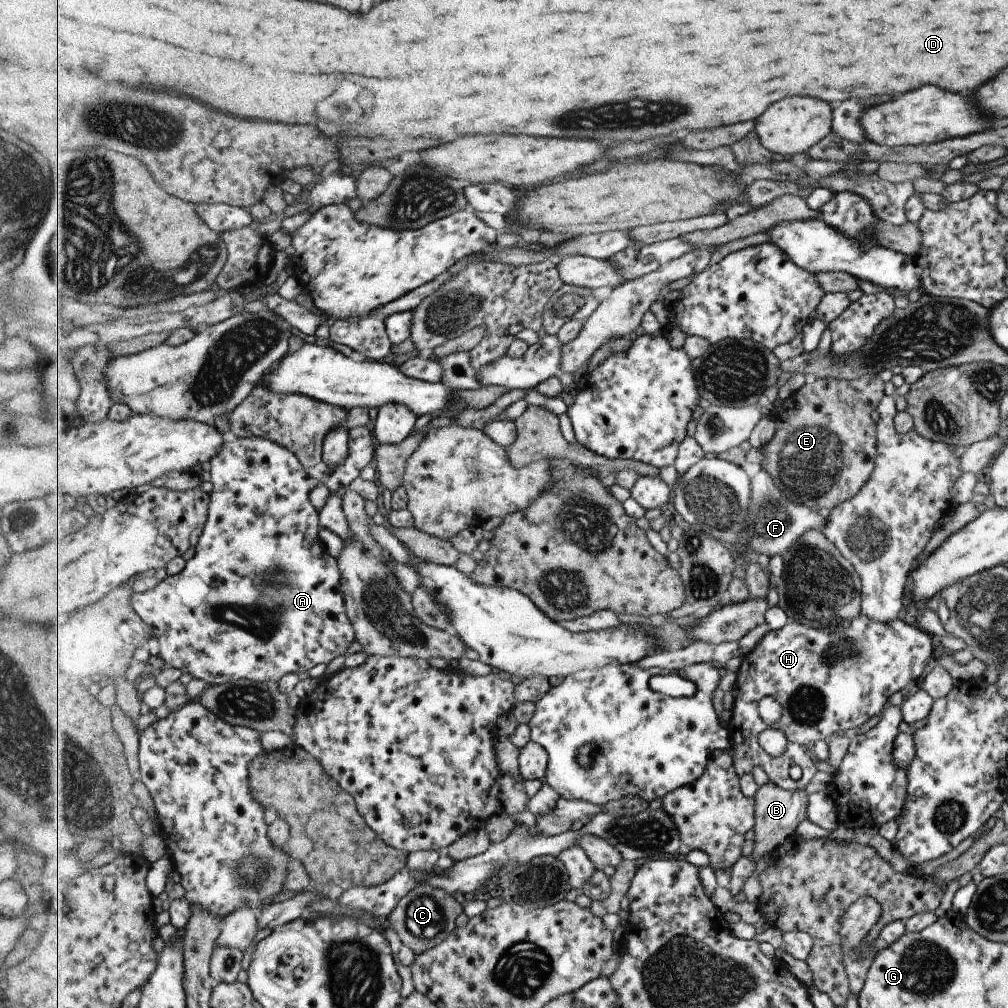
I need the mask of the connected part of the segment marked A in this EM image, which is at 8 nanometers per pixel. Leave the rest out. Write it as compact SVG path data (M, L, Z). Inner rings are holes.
M236 437L231 442L226 442L222 449L219 451L217 456L214 456L208 464L208 469L211 474L211 482L213 490L210 493L211 502L210 502L210 511L208 516L208 521L206 522L206 527L204 528L203 534L201 535L199 544L195 547L194 557L188 561L186 564L185 570L176 575L167 576L163 581L161 581L154 589L147 591L146 593L134 593L134 607L135 610L139 613L139 616L142 616L142 619L150 626L152 635L154 635L160 644L160 651L158 659L169 664L170 667L178 668L184 673L191 674L194 678L204 680L205 683L210 685L222 685L225 683L230 683L231 681L236 681L239 679L251 679L254 681L261 682L280 682L280 680L288 674L301 672L309 672L313 670L315 666L319 666L321 663L329 664L332 660L335 660L338 656L346 656L349 652L349 646L353 644L355 639L355 630L354 624L351 622L350 616L347 612L345 597L341 588L341 573L338 565L338 557L334 558L327 552L327 547L325 547L325 542L321 541L319 538L319 529L321 528L320 524L320 514L319 510L315 508L315 505L311 502L310 494L311 491L319 484L316 479L310 478L305 472L305 467L303 463L299 460L299 457L291 452L288 448L285 448L283 445L280 445L274 440L263 438L263 437Z

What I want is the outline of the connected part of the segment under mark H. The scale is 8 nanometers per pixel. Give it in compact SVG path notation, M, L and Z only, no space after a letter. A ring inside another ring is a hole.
M859 613L856 614L847 625L847 628L843 630L843 632L835 632L828 631L822 628L813 628L812 626L807 626L802 622L791 621L788 620L786 625L777 630L770 630L765 633L765 635L760 639L759 642L755 645L753 650L749 651L745 656L743 656L742 663L737 673L737 681L735 682L733 694L734 694L734 703L733 708L731 709L731 718L729 719L729 730L731 737L732 748L736 750L736 755L734 756L734 764L736 766L736 770L739 773L740 778L747 773L753 772L753 768L755 766L762 766L764 772L769 776L769 780L779 785L781 788L787 790L801 790L807 788L807 785L813 780L813 776L815 776L815 772L819 772L819 769L815 766L816 760L811 755L811 746L815 744L815 740L819 740L819 738L828 738L829 734L836 734L836 732L843 732L843 730L847 730L847 728L858 727L860 724L863 724L866 720L869 720L871 716L875 716L881 712L881 708L883 708L887 704L887 698L893 694L893 692L897 692L901 690L906 684L910 684L912 680L917 680L919 676L921 676L921 672L923 672L923 668L925 668L925 664L929 658L932 657L931 654L931 639L930 636L921 629L915 628L915 626L907 625L902 619L895 619L886 622L885 624L871 620L866 614ZM765 696L775 696L775 698L779 698L779 702L783 704L783 718L779 720L779 722L775 722L775 726L773 728L779 729L783 731L789 740L789 752L783 754L783 756L776 757L771 756L765 748L762 748L759 735L770 729L772 726L769 724L765 724L763 718L759 714L759 702L765 698ZM793 766L799 766L802 770L802 776L798 780L793 780L791 778L791 768Z

